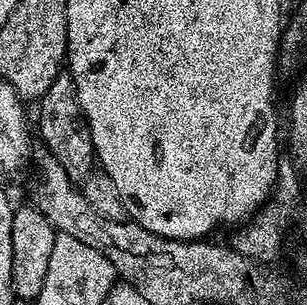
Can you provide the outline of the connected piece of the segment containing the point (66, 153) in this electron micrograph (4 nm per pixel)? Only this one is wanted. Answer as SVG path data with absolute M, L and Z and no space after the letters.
M63 71L58 74L52 87L48 87L46 94L37 102L36 108L38 108L36 133L37 136L39 133L46 143L49 156L54 157L56 163L60 163L60 167L64 167L71 181L75 183L85 181L96 169L94 144L86 116L82 114L82 108L78 102L76 83L70 78L69 72Z

